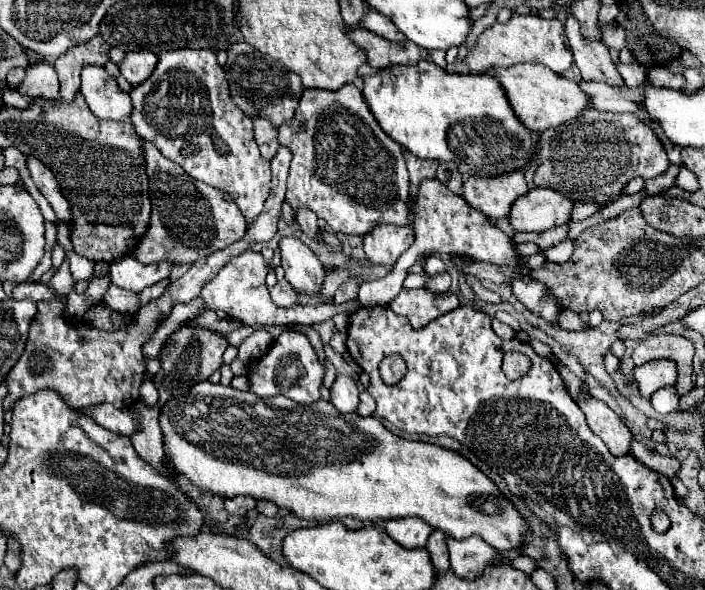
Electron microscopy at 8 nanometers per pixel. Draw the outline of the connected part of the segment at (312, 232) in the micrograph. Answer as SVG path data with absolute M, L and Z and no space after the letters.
M299 211L297 213L297 223L299 223L299 227L301 227L301 231L307 235L307 237L317 237L317 233L319 233L319 227L317 227L317 217L311 213L311 211Z

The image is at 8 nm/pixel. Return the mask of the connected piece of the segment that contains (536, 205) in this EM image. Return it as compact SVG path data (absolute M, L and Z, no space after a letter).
M537 187L513 203L509 221L517 231L547 231L571 223L573 207L575 201L561 191Z

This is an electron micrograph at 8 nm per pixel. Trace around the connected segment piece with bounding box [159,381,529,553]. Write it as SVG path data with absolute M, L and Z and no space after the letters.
M201 381L191 387L189 403L185 399L169 401L161 409L159 423L165 435L169 463L185 473L193 485L209 489L221 497L251 495L287 507L301 519L317 521L343 517L355 517L361 521L421 517L453 539L479 535L501 553L521 549L529 533L527 521L513 503L505 503L497 485L461 453L433 443L397 437L375 417L367 417L365 425L365 419L357 413L341 415L333 403L325 399L319 399L313 405L297 405L291 399L285 399L285 395L261 399L251 391L237 391L233 387Z

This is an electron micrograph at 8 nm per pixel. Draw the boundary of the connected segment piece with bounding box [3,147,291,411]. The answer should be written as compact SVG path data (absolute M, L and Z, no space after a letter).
M279 147L279 153L275 155L273 161L270 161L271 169L273 169L271 193L265 201L261 215L253 223L247 225L247 233L243 235L243 239L239 239L231 247L215 251L213 255L209 255L209 259L201 259L201 263L193 263L191 269L181 279L173 281L165 289L165 295L161 299L155 299L149 305L141 307L139 313L135 315L135 319L131 323L127 323L123 329L119 329L115 333L107 333L107 331L93 329L85 323L65 321L61 317L61 311L65 307L63 299L37 303L39 313L31 325L25 353L21 355L21 359L17 361L17 365L11 369L11 373L5 379L9 393L3 401L3 409L11 411L13 405L23 395L31 395L41 389L59 391L61 397L65 399L65 403L69 407L77 407L77 409L87 409L87 407L101 405L101 403L111 403L117 409L133 407L133 403L137 403L137 399L139 399L139 387L147 377L147 367L143 363L141 347L151 337L151 333L161 325L161 321L169 315L171 307L179 301L187 303L187 301L199 297L201 287L209 279L213 279L213 275L217 275L217 271L229 259L247 251L253 243L263 243L263 241L269 241L275 237L277 221L281 217L281 205L285 201L285 191L287 191L289 163L291 163L289 147Z

